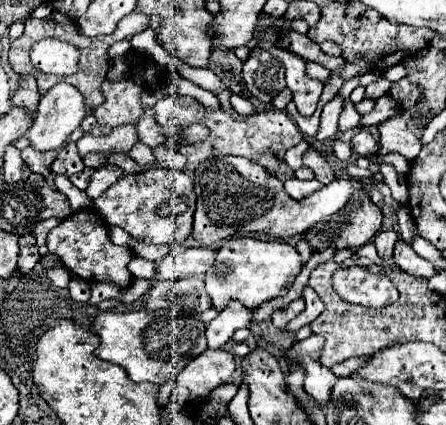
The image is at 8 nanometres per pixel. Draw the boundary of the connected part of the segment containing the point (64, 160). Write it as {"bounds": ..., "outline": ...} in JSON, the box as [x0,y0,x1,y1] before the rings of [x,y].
{"bounds":[52,143,84,177],"outline":[[[66,143],[60,151],[58,151],[58,155],[56,155],[56,159],[54,159],[54,163],[52,163],[52,173],[54,175],[66,175],[66,177],[70,177],[70,175],[74,175],[74,173],[78,173],[78,171],[82,171],[84,169],[84,163],[82,163],[82,159],[80,159],[80,153],[78,153],[78,149],[76,149],[76,143]]]}

